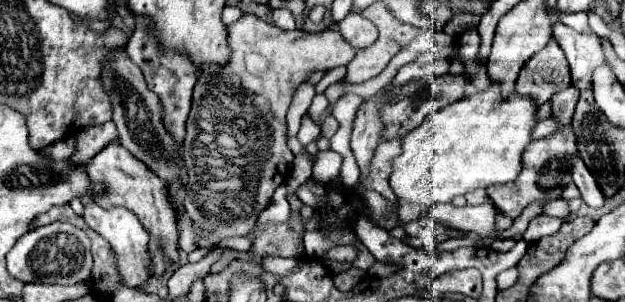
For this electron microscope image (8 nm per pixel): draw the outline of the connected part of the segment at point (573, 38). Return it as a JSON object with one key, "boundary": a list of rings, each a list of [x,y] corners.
{"boundary":[[[555,23],[553,35],[559,41],[559,47],[567,55],[571,67],[571,83],[577,89],[593,87],[593,71],[603,65],[601,41],[595,35],[581,35],[563,23]]]}

